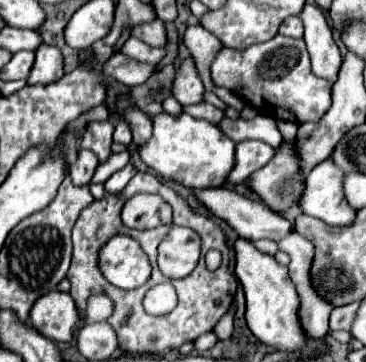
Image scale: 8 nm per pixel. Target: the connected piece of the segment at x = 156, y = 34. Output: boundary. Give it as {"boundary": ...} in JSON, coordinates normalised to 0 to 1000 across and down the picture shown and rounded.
{"boundary":[[[423,50],[418,61],[402,61],[402,66],[380,66],[358,83],[358,99],[402,116],[407,127],[440,127],[451,133],[456,122],[456,94],[451,94],[451,66]]]}

